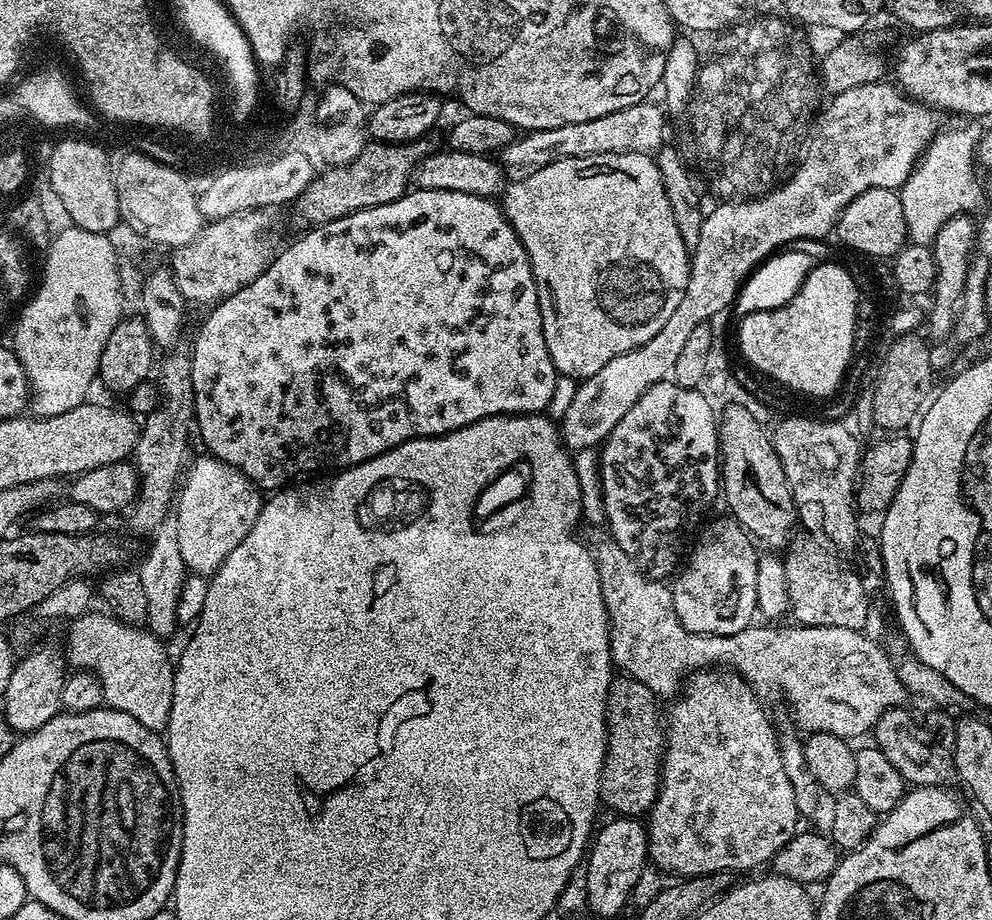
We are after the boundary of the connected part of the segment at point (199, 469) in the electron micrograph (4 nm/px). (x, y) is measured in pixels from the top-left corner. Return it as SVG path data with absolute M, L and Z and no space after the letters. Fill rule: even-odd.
M203 454L187 469L174 504L178 522L178 545L189 573L211 578L226 562L230 550L250 534L250 526L260 513L261 489L252 479L217 456ZM189 471L189 472L188 472Z

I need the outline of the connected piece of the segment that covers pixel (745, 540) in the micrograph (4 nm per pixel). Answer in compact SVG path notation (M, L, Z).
M726 517L707 524L701 529L693 543L691 552L672 584L672 601L679 621L688 632L700 635L733 636L753 623L757 602L757 562L759 560L755 543L750 534L739 523Z

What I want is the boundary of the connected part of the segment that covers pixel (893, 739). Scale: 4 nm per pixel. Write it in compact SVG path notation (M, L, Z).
M901 706L891 708L882 718L878 718L874 729L875 747L886 754L890 766L902 774L902 778L912 786L925 788L926 786L948 786L957 779L956 767L954 766L954 754L952 753L952 742L950 739L950 728L944 724L927 724L924 720L919 720L912 712L907 712L907 707Z

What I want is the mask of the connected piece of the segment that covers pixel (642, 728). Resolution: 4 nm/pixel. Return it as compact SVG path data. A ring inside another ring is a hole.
M617 675L608 690L606 726L608 741L600 775L600 804L613 808L621 817L640 818L651 809L660 791L660 766L662 763L662 712L656 709L658 697L642 682L632 676Z

